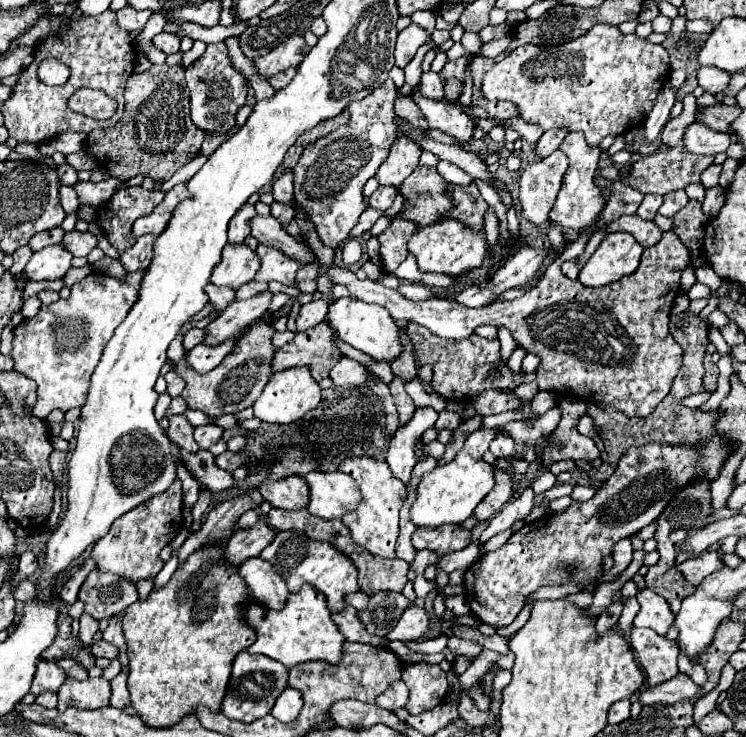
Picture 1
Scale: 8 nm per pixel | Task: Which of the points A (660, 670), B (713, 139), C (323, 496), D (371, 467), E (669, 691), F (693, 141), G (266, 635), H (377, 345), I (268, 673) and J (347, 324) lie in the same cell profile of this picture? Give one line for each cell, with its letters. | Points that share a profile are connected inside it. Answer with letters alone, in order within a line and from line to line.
A
B F
C
D
E
G
H J
I

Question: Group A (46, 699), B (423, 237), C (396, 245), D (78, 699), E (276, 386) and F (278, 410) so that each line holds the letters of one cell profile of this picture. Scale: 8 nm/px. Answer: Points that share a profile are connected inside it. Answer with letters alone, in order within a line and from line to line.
A
B
C
D
E F

